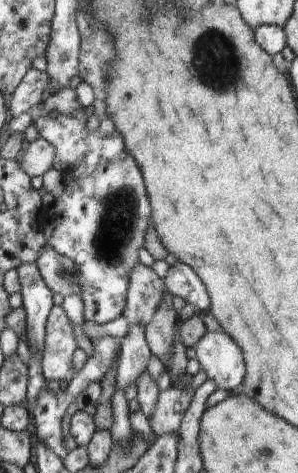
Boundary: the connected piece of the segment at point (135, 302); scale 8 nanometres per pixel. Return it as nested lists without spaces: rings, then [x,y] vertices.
[[[140,262],[130,275],[130,287],[126,295],[126,307],[122,315],[128,325],[147,325],[153,319],[159,303],[165,295],[165,284],[157,273]]]

